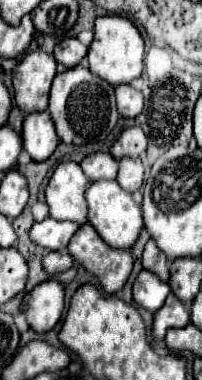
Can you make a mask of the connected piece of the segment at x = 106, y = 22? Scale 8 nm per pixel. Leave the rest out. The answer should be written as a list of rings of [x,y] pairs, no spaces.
[[[101,16],[95,20],[95,38],[89,46],[89,70],[113,86],[129,84],[143,72],[143,38],[133,22],[123,16]]]

